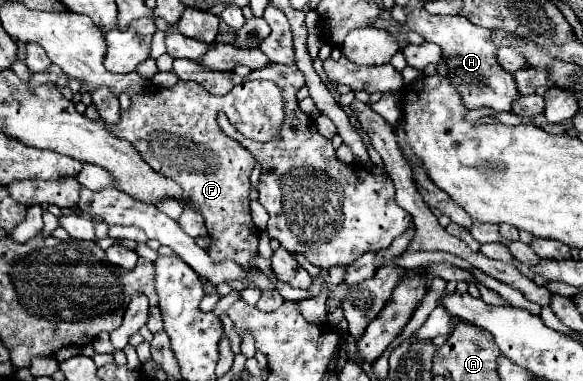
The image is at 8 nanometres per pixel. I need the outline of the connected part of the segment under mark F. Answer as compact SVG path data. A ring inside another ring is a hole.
M178 81L172 89L158 89L152 93L134 95L130 109L120 111L118 123L106 123L102 117L98 117L96 121L104 125L112 135L124 137L126 141L130 141L140 153L140 157L156 173L174 179L182 187L184 191L182 203L188 203L192 209L202 213L206 221L208 235L214 241L210 247L210 255L214 255L214 259L218 261L230 259L234 263L244 263L250 267L252 265L250 257L256 253L258 237L260 237L260 231L254 227L250 217L250 207L248 207L250 203L248 177L256 165L256 159L240 143L236 143L234 139L222 133L222 129L216 123L216 115L220 109L222 109L222 99L210 95L202 85L193 81Z

